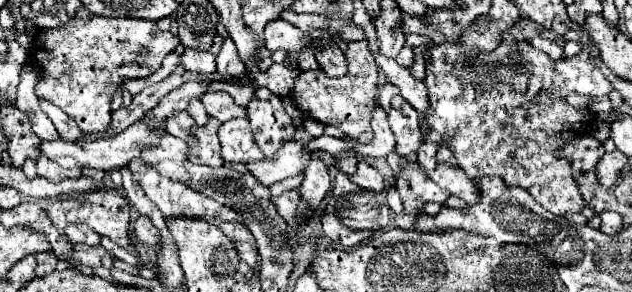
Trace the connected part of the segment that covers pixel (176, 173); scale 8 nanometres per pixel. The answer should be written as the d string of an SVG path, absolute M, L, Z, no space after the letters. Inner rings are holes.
M162 133L162 141L156 147L144 147L144 153L140 155L146 163L156 167L156 171L164 177L170 177L180 183L188 183L188 171L184 167L184 159L188 155L188 143L172 137L168 133Z

